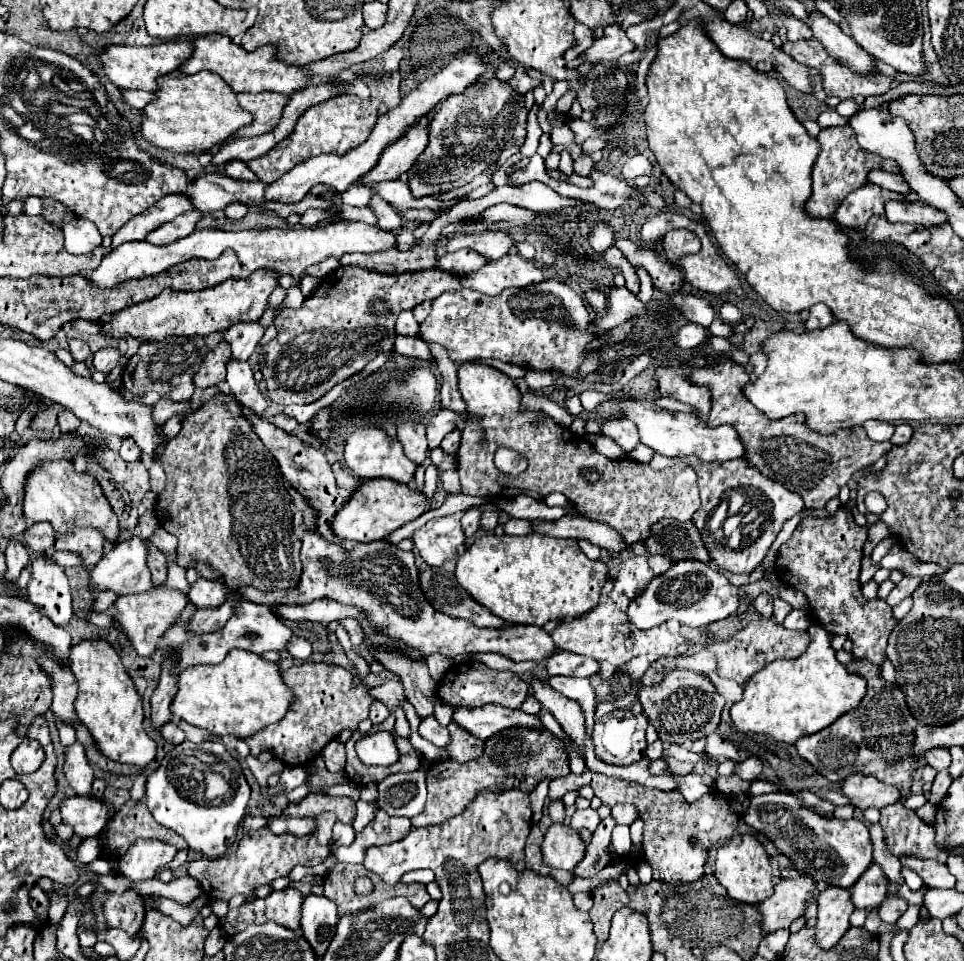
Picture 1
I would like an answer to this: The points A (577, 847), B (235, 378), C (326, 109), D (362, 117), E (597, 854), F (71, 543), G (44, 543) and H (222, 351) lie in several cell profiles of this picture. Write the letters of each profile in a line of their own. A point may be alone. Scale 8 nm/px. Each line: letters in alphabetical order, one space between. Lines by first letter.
A
B
C D
E
F
G
H

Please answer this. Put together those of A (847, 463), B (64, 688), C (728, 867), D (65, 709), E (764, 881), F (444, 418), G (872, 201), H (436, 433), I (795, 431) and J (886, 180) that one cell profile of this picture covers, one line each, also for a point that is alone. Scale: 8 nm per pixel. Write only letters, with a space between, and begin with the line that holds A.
A I
B D
C E
F H
G
J

